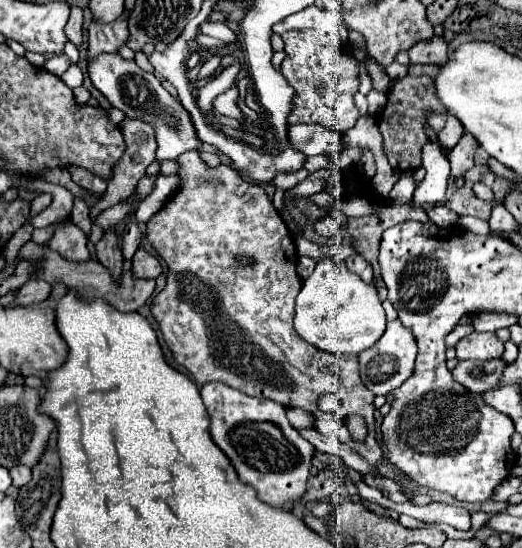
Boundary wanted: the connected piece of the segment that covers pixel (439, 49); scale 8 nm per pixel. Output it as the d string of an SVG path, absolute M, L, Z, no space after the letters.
M434 35L432 41L428 39L426 45L424 41L416 43L414 49L408 49L408 55L410 55L410 63L442 63L446 61L448 57L448 43L444 41L444 37L440 35Z

